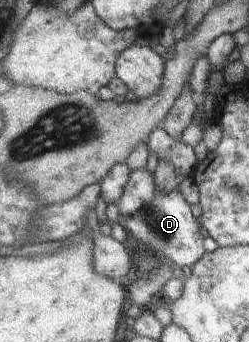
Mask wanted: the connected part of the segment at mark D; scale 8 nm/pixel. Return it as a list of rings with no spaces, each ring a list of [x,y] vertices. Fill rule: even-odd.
[[[146,168],[132,171],[124,196],[117,205],[125,219],[125,229],[137,240],[138,245],[147,246],[153,255],[165,257],[179,266],[192,267],[207,253],[205,237],[201,233],[202,225],[191,213],[191,205],[178,189],[168,194],[160,192],[156,179]]]

